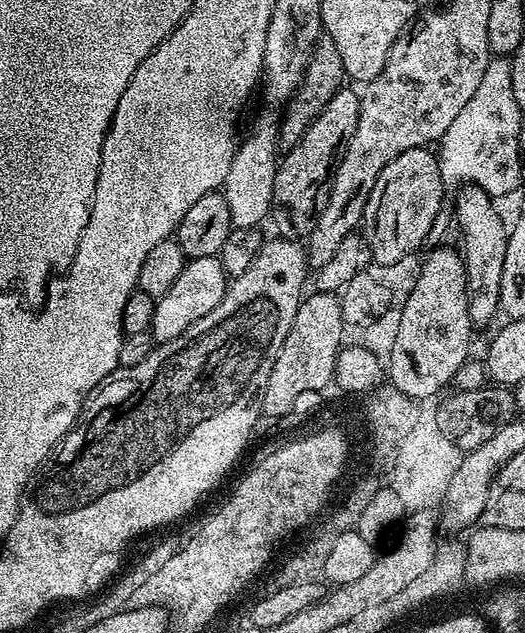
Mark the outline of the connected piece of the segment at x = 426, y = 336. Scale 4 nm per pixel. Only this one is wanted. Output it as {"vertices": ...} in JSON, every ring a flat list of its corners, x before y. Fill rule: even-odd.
{"vertices":[[437,246,415,273,415,279,404,297,393,349,387,360,387,380,413,400,428,401,440,388,449,388,459,366,470,359,469,339,475,325,467,306,465,257,446,246]]}

